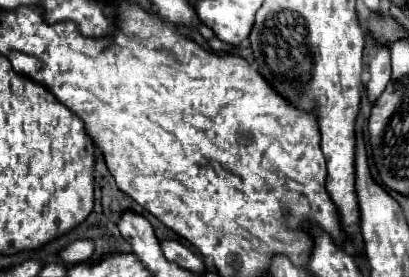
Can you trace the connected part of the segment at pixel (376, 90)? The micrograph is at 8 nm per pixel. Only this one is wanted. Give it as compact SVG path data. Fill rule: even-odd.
M378 45L376 55L370 61L370 81L368 81L368 97L374 103L380 93L386 89L388 81L392 79L392 67L390 67L390 47Z

